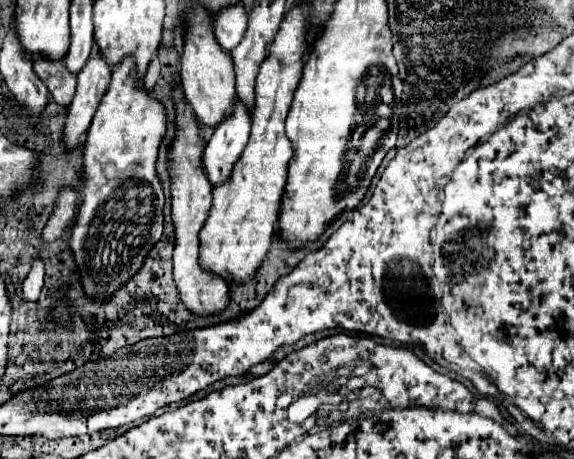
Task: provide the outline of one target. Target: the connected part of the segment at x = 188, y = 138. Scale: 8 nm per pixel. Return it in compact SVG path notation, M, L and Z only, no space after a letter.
M177 88L173 92L173 100L177 102L177 138L171 146L171 162L169 162L169 174L171 174L171 210L173 210L173 224L175 224L175 252L173 252L173 276L175 284L179 288L183 304L195 312L195 314L215 314L223 310L229 302L229 288L225 280L209 270L201 270L199 264L199 230L203 228L209 210L211 210L211 184L201 170L201 152L203 152L203 140L199 138L197 124L193 120L193 110L181 102L183 92Z

